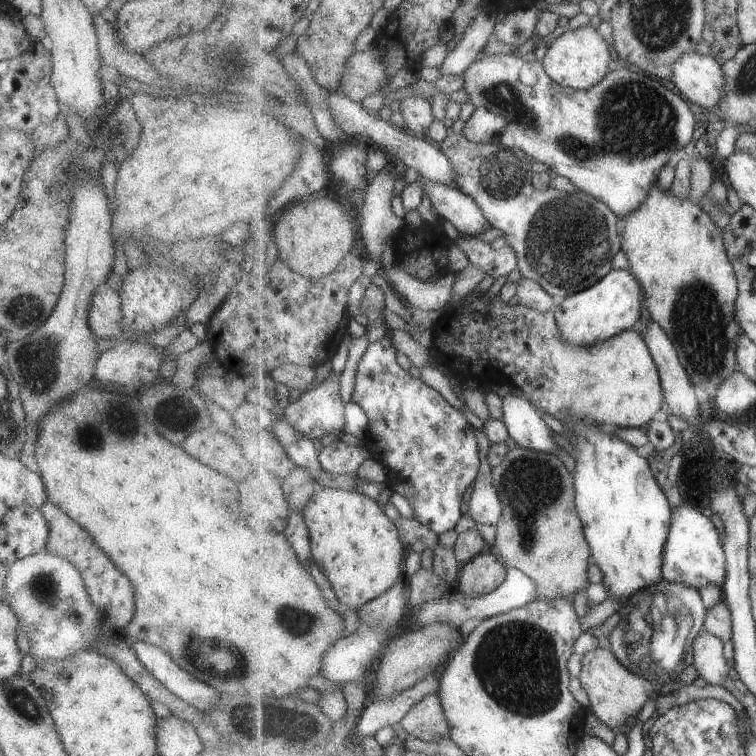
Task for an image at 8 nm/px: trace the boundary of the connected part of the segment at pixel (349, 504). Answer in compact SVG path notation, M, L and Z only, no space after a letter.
M318 487L303 511L313 560L330 582L343 609L357 610L404 578L405 546L398 526L373 498L358 491Z

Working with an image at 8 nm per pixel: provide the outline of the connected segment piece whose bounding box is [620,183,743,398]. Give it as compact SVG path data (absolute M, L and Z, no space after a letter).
M659 183L654 184L654 188L650 190L649 198L634 213L628 214L620 220L620 228L622 230L622 251L627 256L630 271L642 283L646 295L646 308L653 320L661 325L661 328L670 336L671 342L677 349L679 358L687 372L691 375L694 386L698 386L704 390L709 398L716 394L719 385L727 378L735 369L737 369L738 356L738 338L743 330L736 318L737 300L740 297L740 288L738 285L738 276L735 272L733 263L730 261L730 254L724 242L724 232L720 226L715 224L712 216L691 198L682 199L676 197L676 194L669 188L664 190L659 187Z

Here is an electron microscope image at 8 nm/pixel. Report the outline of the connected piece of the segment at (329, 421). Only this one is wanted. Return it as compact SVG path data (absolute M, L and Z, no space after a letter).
M331 374L326 380L299 396L290 396L284 415L308 439L319 440L327 434L335 434L339 438L345 428L345 403L341 400L341 382L338 374Z

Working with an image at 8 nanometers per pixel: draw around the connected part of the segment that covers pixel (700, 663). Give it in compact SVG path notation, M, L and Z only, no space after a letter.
M705 631L693 640L692 664L707 684L723 687L722 684L728 677L732 663L729 662L730 653L725 650L725 645L717 635Z

